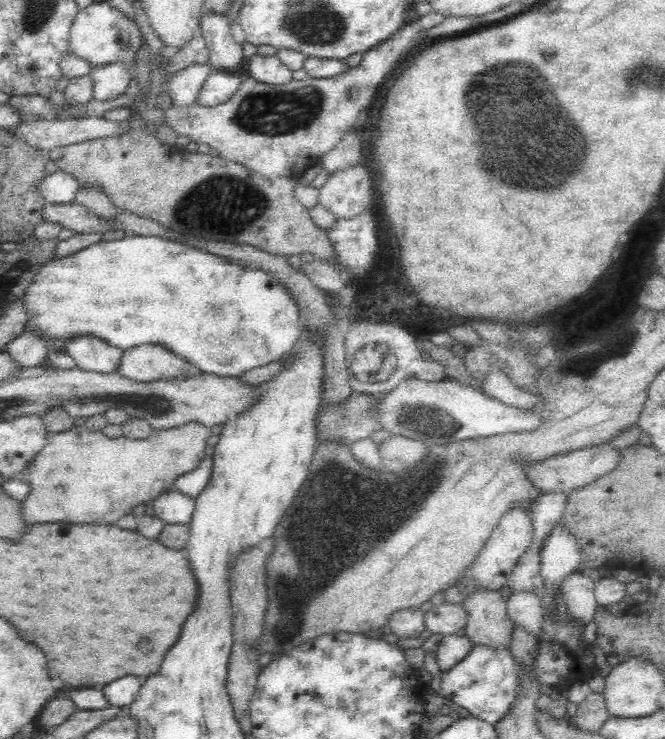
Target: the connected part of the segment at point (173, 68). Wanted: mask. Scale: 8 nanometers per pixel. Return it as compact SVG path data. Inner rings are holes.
M200 30L197 31L196 36L190 38L190 42L183 46L182 49L174 52L171 48L163 48L162 51L164 55L171 58L171 66L167 70L173 75L178 70L188 68L192 64L208 63L208 48Z

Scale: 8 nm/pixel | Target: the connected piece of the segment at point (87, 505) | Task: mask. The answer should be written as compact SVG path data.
M198 421L187 422L186 424L170 427L169 429L153 429L153 431L143 439L131 439L124 436L108 438L102 431L89 431L81 422L78 422L76 426L72 427L70 430L50 433L47 436L46 446L36 454L34 461L30 462L28 468L25 468L21 472L22 478L30 483L30 494L22 501L22 503L24 503L23 518L25 518L29 525L62 522L62 520L74 522L74 524L82 524L82 522L116 522L117 524L121 517L131 515L131 510L135 506L139 504L148 504L152 499L158 497L159 494L172 489L171 484L174 478L189 470L194 470L204 458L205 441L209 435L210 429L208 429L208 425L204 425Z

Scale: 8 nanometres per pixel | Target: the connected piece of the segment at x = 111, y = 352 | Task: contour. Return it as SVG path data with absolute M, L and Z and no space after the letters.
M82 336L66 342L63 347L82 370L114 374L120 370L124 350L94 336Z

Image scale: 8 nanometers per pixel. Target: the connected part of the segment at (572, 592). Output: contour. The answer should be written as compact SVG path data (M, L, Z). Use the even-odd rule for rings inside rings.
M572 572L566 577L561 587L562 602L566 604L572 620L585 627L594 620L594 614L598 610L595 583L587 574Z

